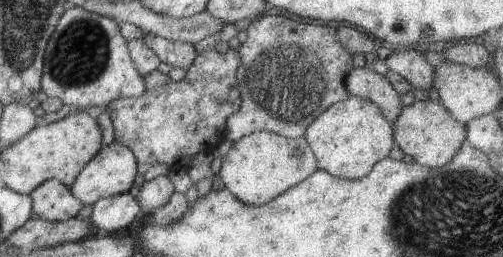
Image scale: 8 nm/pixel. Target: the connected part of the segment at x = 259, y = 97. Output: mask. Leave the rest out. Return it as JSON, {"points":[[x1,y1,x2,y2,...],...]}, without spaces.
{"points":[[262,16,257,20,252,19,250,24,246,28,247,38,243,43,239,44,237,50,239,57,239,64,235,71,235,78,237,81,237,88,239,91,239,96,241,99,241,104,236,110,236,113,230,114,225,121,225,144,231,144,240,137,252,132,272,132,285,138,299,138,303,137,303,133,306,131,308,124,314,121,320,113,322,113,329,105,333,103,342,101,349,96,344,85,345,75,353,68,352,58,353,53,347,50,340,43,339,37,337,36,336,25,326,25,322,26,313,25,312,23,301,24,300,22,295,22,293,20,287,19,283,16]]}

